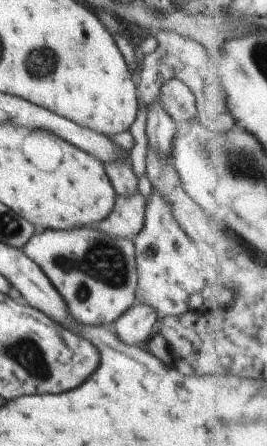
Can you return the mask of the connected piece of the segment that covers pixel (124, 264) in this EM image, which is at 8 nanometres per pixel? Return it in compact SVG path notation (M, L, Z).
M91 227L36 232L21 249L50 279L66 301L68 313L84 325L112 325L136 303L138 265L134 241L108 237Z

